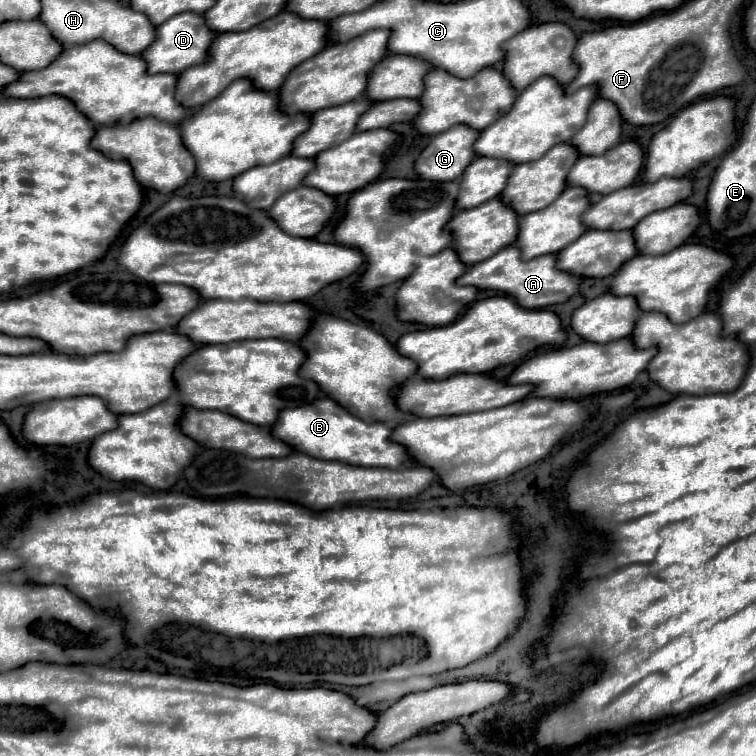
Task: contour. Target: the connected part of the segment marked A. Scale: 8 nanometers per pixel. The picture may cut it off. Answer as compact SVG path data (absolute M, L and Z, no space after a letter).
M506 246L494 256L468 266L466 272L456 280L456 284L476 286L480 290L504 292L512 296L522 308L544 308L550 304L566 302L578 290L578 276L558 270L554 264L556 264L556 258L552 254L538 256L526 262L520 258L520 250L516 246Z

